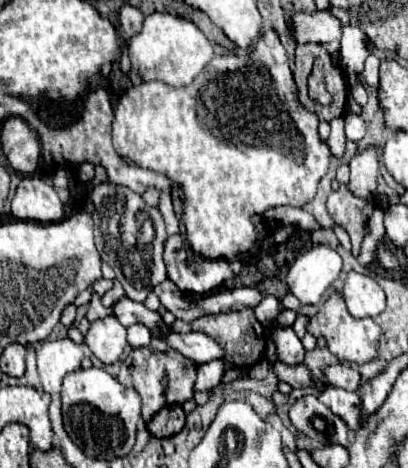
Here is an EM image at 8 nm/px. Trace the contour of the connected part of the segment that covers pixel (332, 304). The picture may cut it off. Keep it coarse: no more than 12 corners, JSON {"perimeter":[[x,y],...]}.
{"perimeter":[[332,293],[316,315],[340,361],[366,363],[378,353],[380,327],[348,313]]}

